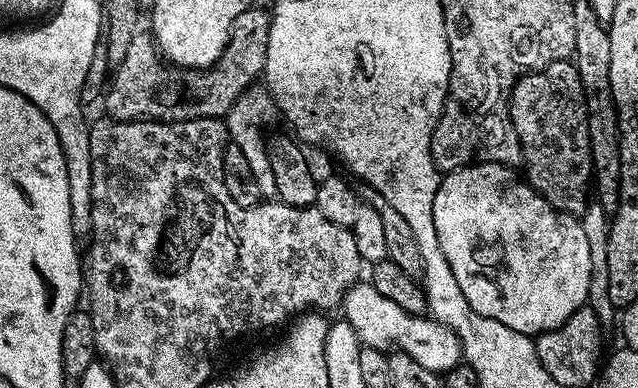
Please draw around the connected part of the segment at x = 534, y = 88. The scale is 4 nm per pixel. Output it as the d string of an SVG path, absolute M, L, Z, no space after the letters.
M562 61L549 63L546 67L522 74L513 84L513 92L509 95L508 112L513 122L513 128L517 130L517 136L521 142L523 168L525 167L526 171L524 174L527 176L529 186L534 187L557 211L564 211L567 215L580 216L591 195L593 162L589 148L589 134L585 124L583 85L579 81L577 66L571 61Z

